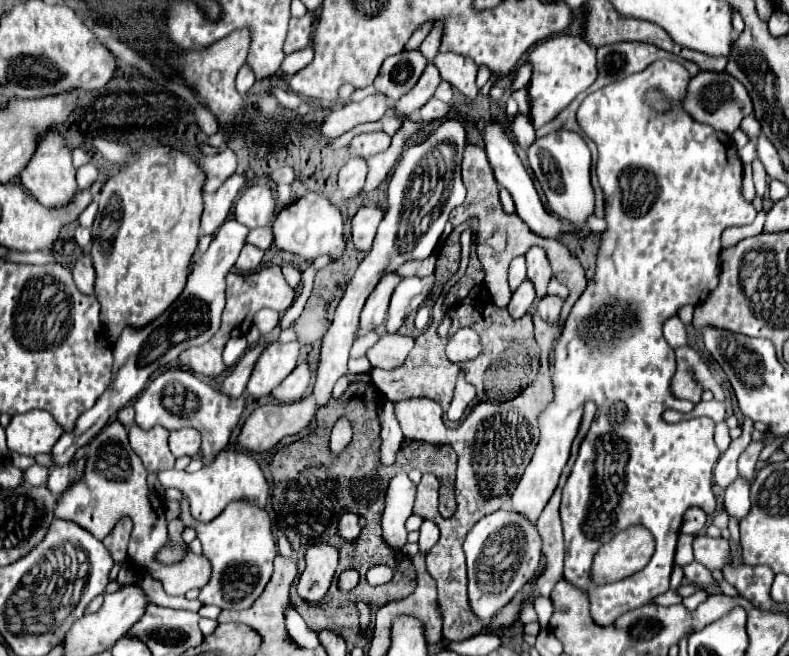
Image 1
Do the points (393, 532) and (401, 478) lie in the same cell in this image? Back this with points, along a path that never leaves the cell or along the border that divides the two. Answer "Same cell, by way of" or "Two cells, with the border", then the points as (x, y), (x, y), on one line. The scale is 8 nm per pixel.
Same cell, by way of (399, 505)

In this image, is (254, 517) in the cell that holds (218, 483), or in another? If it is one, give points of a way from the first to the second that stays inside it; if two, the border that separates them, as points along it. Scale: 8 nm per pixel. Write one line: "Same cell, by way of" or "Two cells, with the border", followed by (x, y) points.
Two cells, with the border (190, 515), (195, 522), (209, 523), (235, 500), (247, 501), (258, 507), (265, 508)

